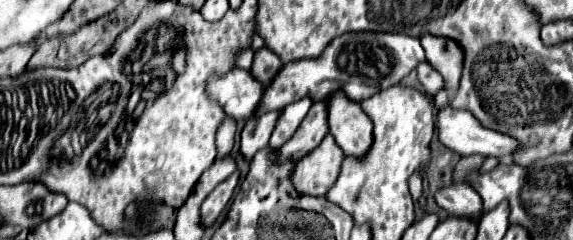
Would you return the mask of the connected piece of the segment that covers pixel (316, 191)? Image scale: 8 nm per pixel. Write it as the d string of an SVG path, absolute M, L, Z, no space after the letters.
M327 135L319 147L315 147L309 155L295 163L291 173L291 183L301 195L323 197L339 175L339 167L343 161L341 147L335 143L331 135Z

